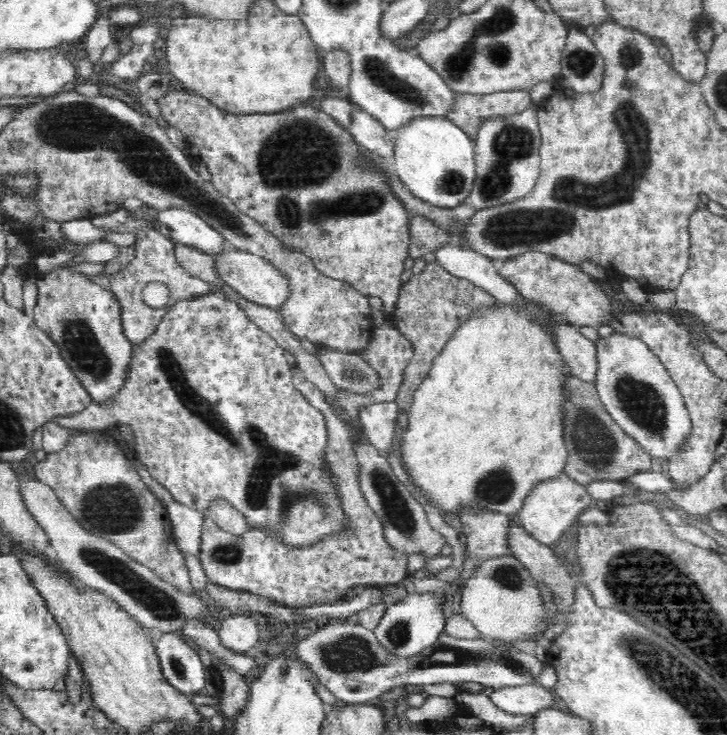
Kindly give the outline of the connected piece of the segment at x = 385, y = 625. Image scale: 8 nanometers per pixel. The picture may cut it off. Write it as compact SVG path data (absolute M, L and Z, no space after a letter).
M433 592L409 594L403 600L387 606L378 627L374 630L378 643L398 658L410 658L421 654L436 644L447 624L444 618L444 602L438 602Z

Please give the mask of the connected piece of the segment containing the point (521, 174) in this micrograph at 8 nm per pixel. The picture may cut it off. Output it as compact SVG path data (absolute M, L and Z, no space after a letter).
M531 102L526 110L518 114L494 116L486 118L482 126L478 126L478 135L475 138L475 164L476 179L473 184L473 192L465 203L476 211L494 208L518 201L526 197L534 188L536 181L541 174L540 150L542 146L542 136L540 135L537 112L541 103Z

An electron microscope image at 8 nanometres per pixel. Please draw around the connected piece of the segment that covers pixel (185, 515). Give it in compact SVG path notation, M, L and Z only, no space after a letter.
M176 500L166 509L172 523L174 540L180 552L184 556L190 554L199 558L205 512L183 505Z

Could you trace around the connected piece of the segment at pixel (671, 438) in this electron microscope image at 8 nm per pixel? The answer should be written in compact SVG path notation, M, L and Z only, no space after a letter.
M612 333L595 342L597 371L595 387L606 411L627 435L638 441L648 455L658 458L663 466L680 452L689 437L690 414L677 383L667 373L661 359L639 338Z

